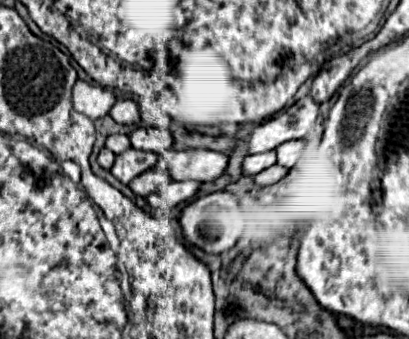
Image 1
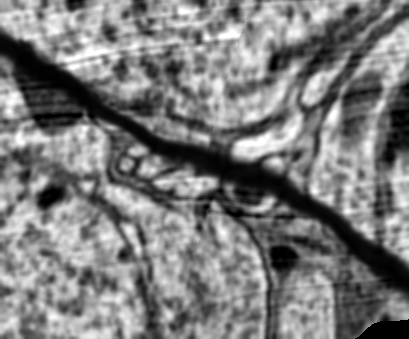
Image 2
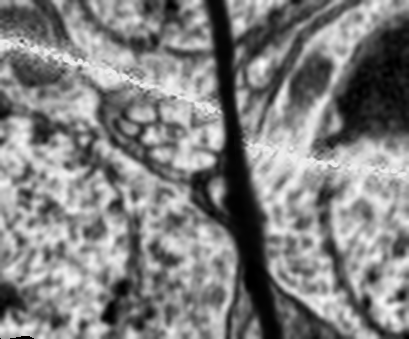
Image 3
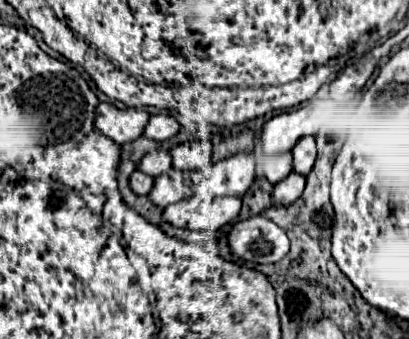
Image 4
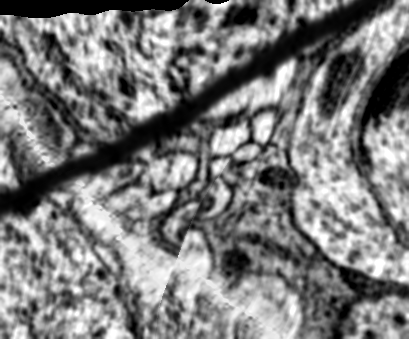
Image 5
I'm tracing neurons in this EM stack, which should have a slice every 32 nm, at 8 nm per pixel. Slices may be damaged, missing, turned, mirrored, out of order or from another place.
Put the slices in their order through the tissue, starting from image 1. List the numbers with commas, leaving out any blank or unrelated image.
1, 5, 2, 4, 3

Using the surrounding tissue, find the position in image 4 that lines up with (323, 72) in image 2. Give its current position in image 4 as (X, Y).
(349, 79)

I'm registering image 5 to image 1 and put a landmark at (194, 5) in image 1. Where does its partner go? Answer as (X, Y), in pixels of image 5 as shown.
(188, 64)

